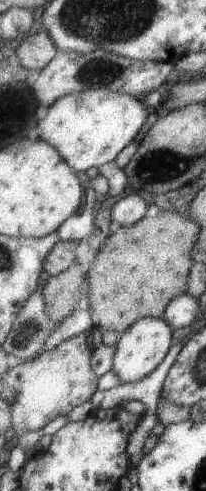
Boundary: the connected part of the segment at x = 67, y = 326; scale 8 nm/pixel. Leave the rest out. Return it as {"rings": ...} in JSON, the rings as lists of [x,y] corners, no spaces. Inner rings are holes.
{"rings":[[[88,304],[88,307],[78,307],[54,330],[54,333],[48,337],[46,343],[30,359],[36,359],[44,352],[54,349],[59,343],[87,332],[88,329],[94,327],[95,323],[91,305]]]}

